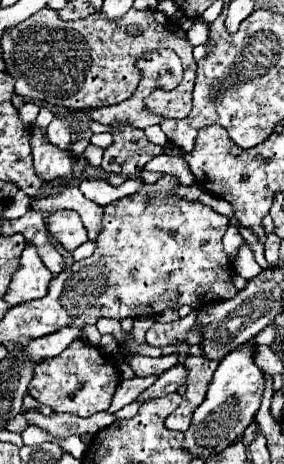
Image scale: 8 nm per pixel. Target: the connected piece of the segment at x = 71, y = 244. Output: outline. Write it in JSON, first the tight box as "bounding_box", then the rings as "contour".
{"bounding_box":[48,211,88,253],"contour":[[[56,211],[48,215],[48,233],[70,253],[88,241],[86,229],[76,211]]]}

